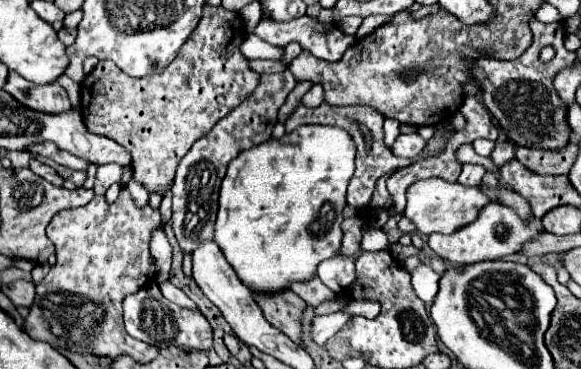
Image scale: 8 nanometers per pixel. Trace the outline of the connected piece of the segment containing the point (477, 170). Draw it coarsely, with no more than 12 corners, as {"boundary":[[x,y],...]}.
{"boundary":[[463,163],[459,183],[473,187],[485,175],[485,167]]}

